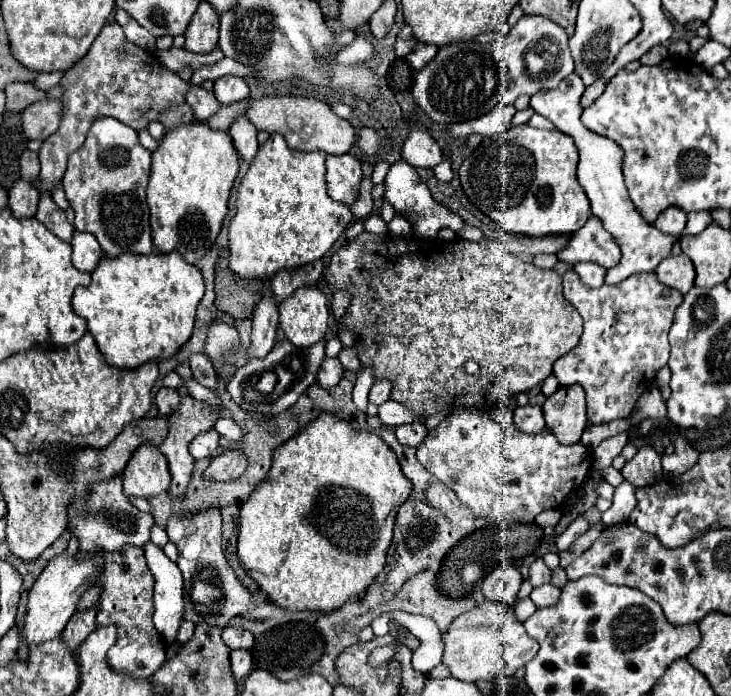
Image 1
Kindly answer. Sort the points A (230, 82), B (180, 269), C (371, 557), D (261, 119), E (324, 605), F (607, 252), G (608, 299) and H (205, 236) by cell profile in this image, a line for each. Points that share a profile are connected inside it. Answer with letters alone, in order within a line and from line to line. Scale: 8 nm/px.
A
B
C E
D
F
G
H

